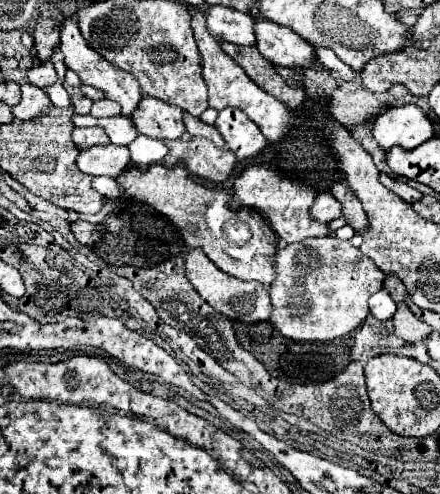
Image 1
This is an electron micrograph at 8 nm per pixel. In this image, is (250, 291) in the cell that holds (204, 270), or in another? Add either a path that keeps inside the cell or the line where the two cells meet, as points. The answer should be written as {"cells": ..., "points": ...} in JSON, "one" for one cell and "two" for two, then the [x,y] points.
{"cells":"one","points":[[225,288]]}

